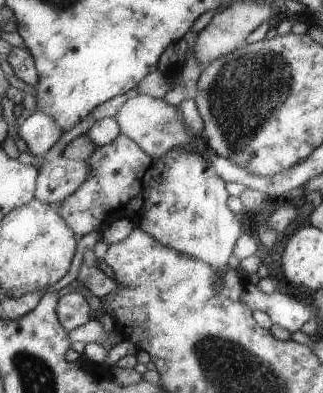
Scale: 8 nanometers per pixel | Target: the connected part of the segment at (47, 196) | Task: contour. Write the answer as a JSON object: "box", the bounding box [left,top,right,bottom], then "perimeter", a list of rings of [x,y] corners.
{"box":[36,154,90,205],"perimeter":[[[63,154],[50,161],[39,163],[36,199],[58,205],[74,195],[90,177],[90,161],[72,161]]]}

